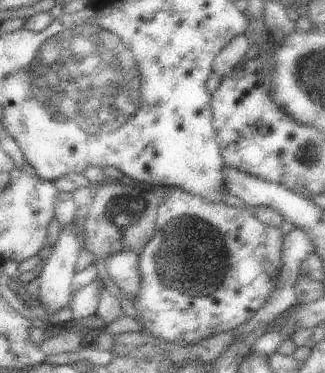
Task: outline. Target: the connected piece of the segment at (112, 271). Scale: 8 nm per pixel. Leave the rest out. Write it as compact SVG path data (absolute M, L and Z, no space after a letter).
M121 251L109 256L101 265L103 274L115 283L128 300L134 298L141 288L141 273L139 272L139 253Z

